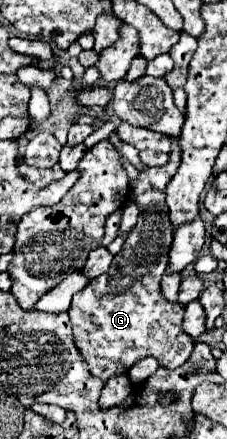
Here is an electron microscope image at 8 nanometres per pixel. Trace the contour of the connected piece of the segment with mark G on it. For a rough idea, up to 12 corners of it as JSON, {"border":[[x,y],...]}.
{"border":[[165,166],[131,186],[139,220],[109,270],[73,296],[73,340],[103,382],[193,350],[161,294],[173,226]]}

